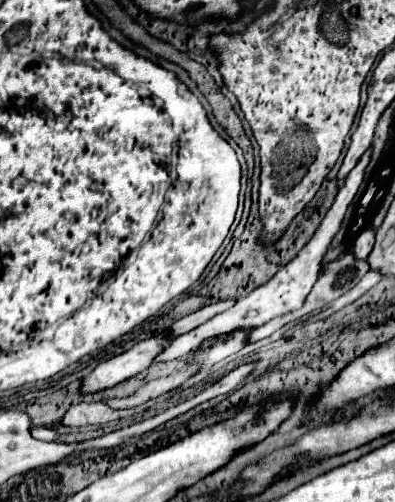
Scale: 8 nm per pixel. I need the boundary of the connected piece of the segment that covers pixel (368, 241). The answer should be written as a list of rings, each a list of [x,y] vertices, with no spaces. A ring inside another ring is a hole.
[[[364,229],[358,239],[354,241],[354,257],[360,261],[360,259],[366,259],[370,255],[374,247],[374,231],[372,229]]]

